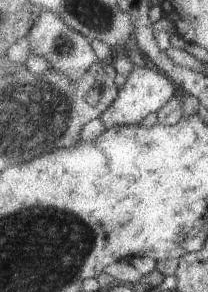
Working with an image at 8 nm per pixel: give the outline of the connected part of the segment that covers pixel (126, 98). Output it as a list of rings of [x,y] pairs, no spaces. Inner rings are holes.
[[[151,64],[144,67],[137,66],[127,78],[127,83],[120,86],[115,103],[100,117],[108,129],[113,126],[130,126],[143,123],[149,114],[161,110],[176,93],[179,93],[174,80]]]

